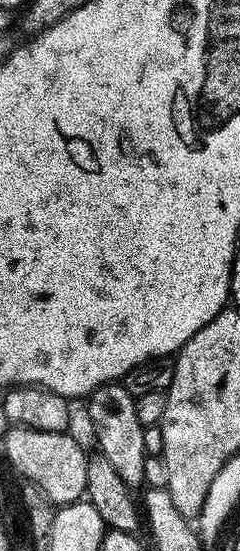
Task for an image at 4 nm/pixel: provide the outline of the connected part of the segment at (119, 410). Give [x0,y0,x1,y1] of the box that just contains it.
[86,382,146,490]

